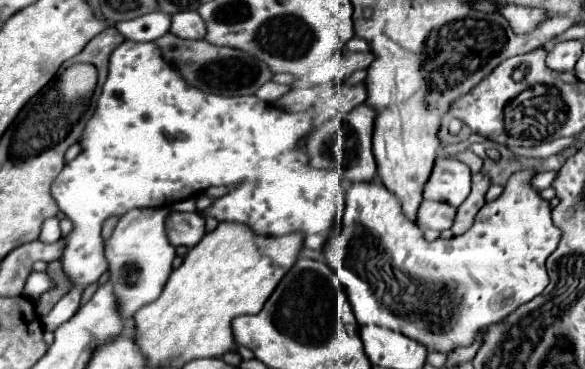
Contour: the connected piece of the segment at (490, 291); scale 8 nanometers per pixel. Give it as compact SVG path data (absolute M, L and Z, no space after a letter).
M534 171L514 173L504 193L480 207L472 227L464 235L426 241L422 231L404 217L396 195L378 181L350 183L344 193L344 213L332 237L324 245L324 257L346 287L348 301L360 325L380 325L404 333L442 353L458 345L472 345L478 329L504 321L522 303L528 303L548 285L546 259L558 247L560 229L552 225L550 205L530 187Z

